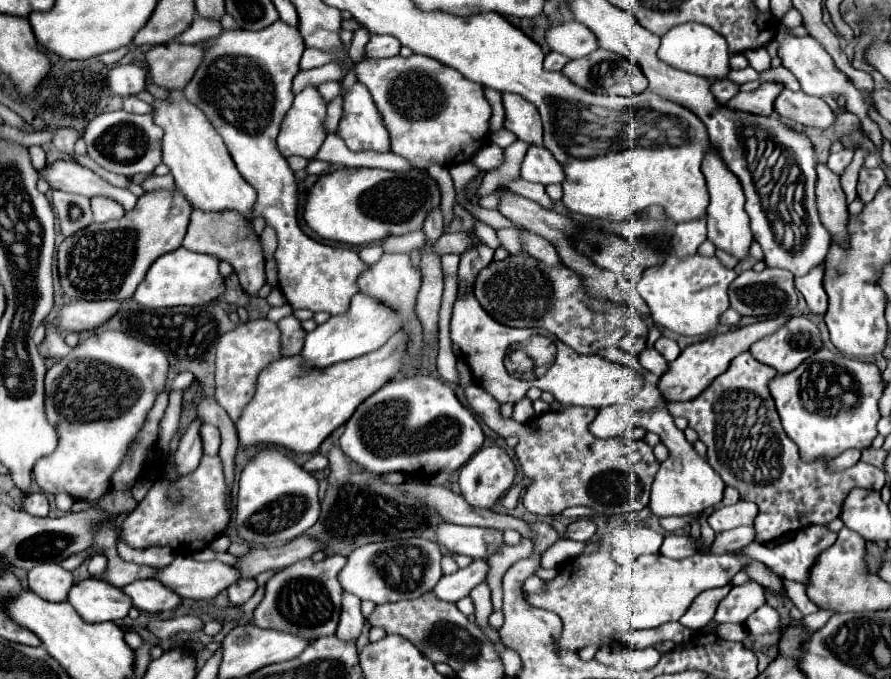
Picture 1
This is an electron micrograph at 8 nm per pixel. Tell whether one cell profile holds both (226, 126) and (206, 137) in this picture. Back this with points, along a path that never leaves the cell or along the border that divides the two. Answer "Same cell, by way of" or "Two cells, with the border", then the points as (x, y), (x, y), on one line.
Two cells, with the border (181, 93), (191, 104), (200, 108), (209, 119), (209, 122), (213, 124), (215, 130), (221, 135), (225, 148), (231, 155), (239, 174), (245, 179)

